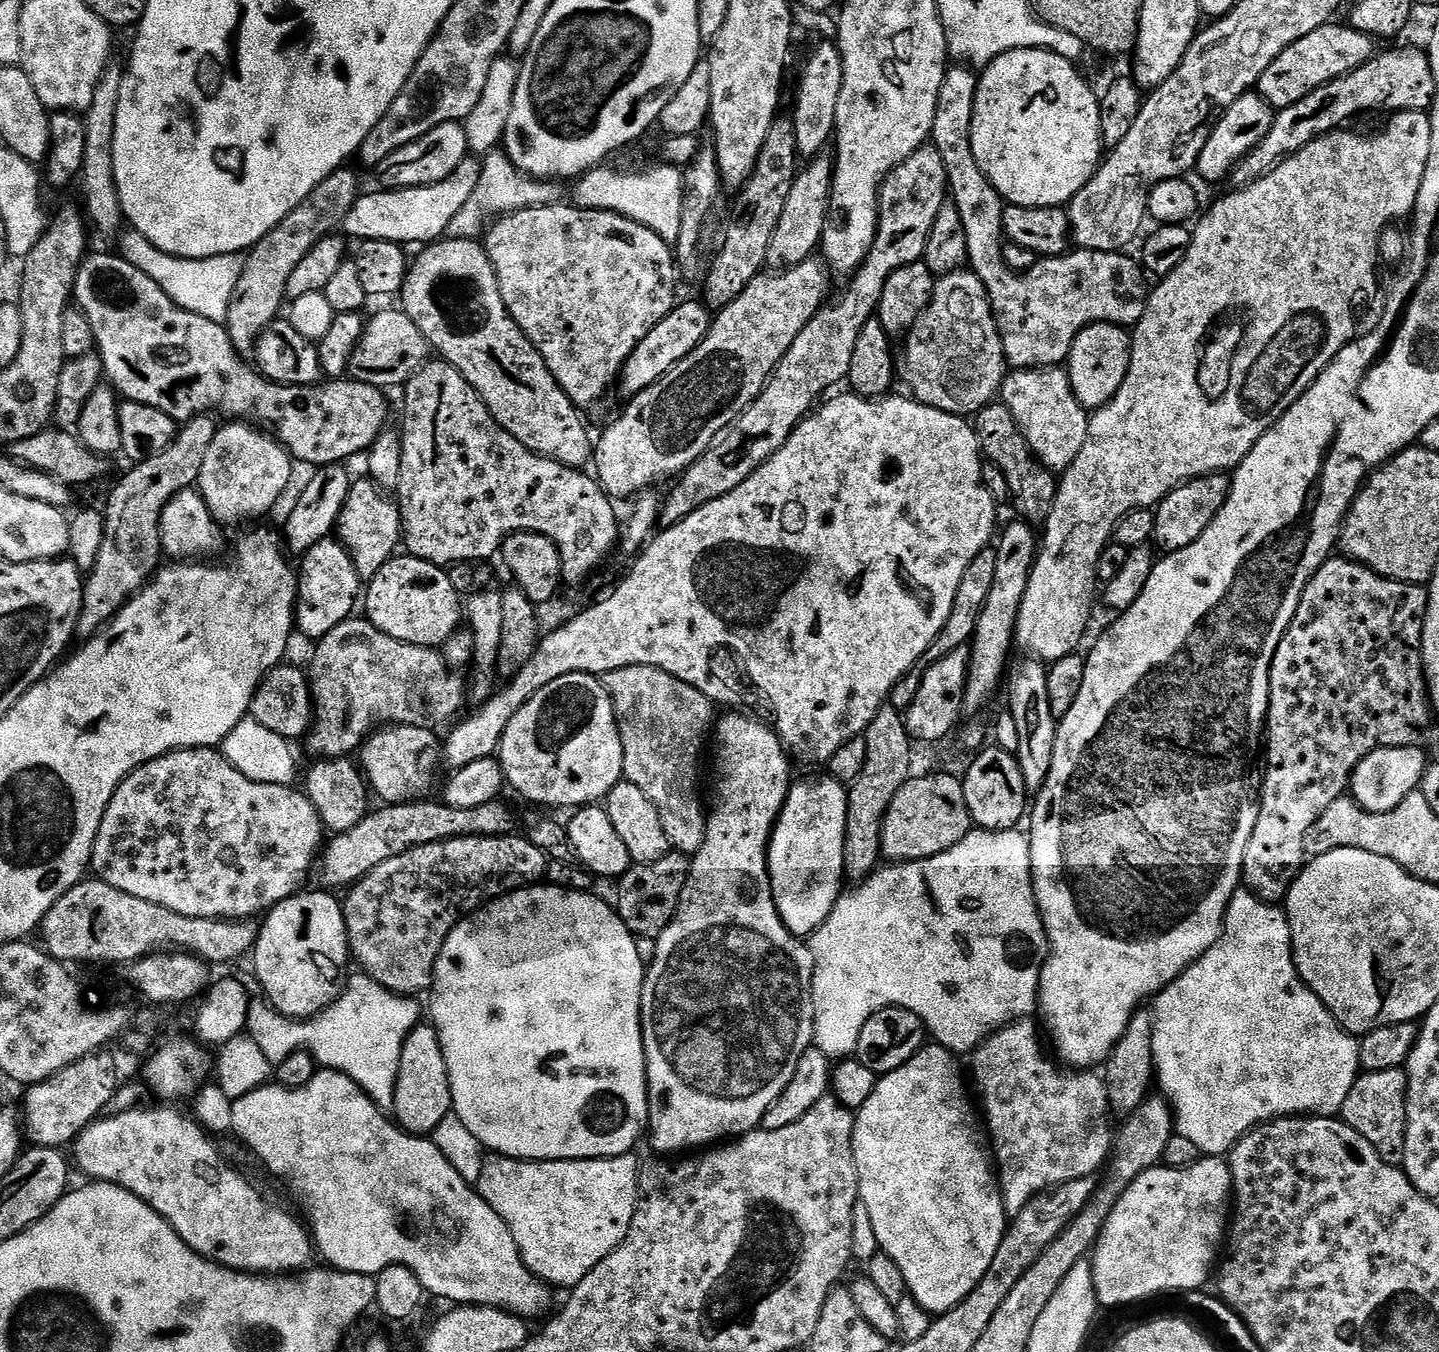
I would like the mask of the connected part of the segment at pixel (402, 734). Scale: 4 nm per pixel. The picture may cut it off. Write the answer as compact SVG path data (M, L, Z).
M392 724L384 726L381 732L376 732L367 737L361 743L358 749L359 767L362 769L363 775L366 777L367 783L370 785L371 791L381 796L385 805L389 804L410 804L417 800L422 800L433 795L432 783L435 782L436 776L432 771L436 768L436 756L438 760L438 740L434 737L431 728L415 728L409 724Z

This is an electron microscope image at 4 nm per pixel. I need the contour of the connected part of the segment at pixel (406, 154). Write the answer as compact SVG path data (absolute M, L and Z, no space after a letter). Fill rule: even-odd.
M453 122L451 124L439 124L437 128L431 128L422 138L394 150L374 170L374 176L381 189L389 188L421 188L448 180L450 174L469 155L470 137L468 129L463 123Z

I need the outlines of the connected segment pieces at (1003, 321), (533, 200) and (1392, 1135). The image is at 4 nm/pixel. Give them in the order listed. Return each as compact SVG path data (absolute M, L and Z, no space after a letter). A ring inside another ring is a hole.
M954 64L945 72L930 140L938 154L942 154L950 200L956 205L966 234L967 263L988 295L1002 338L1005 361L1013 369L1060 366L1067 361L1074 338L1086 325L1135 326L1140 321L1146 303L1146 276L1141 265L1124 256L1128 254L1123 251L1069 250L1063 256L1037 259L1036 264L1025 272L1008 268L1001 245L992 244L994 214L1003 212L1006 204L986 174L982 174L970 146L973 104L979 84L977 73L971 70L974 71L967 65Z
M492 154L486 158L483 157L474 194L468 199L467 205L458 214L454 214L454 218L447 224L445 237L456 240L475 239L477 237L476 226L484 216L490 214L501 216L509 212L516 212L518 209L533 207L537 202L543 201L548 197L556 200L561 199L563 197L561 196L562 192L557 187L559 185L554 182L544 187L541 181L534 181L531 177L520 175L507 160L496 162L496 158ZM544 188L548 188L548 192L552 196L547 196L548 192Z
M1403 1067L1364 1072L1357 1076L1342 1109L1342 1119L1349 1124L1378 1154L1385 1158L1396 1158L1404 1151L1404 1135L1408 1121L1408 1073Z

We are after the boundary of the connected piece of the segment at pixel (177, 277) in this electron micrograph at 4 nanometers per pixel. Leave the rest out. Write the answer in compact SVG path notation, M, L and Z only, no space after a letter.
M128 230L125 234L122 255L134 267L142 270L142 274L154 278L154 282L158 282L158 286L162 286L164 293L175 304L182 306L182 310L190 310L202 318L227 321L232 295L244 269L243 255L205 256L203 260L187 260L158 251L146 237L135 230Z

